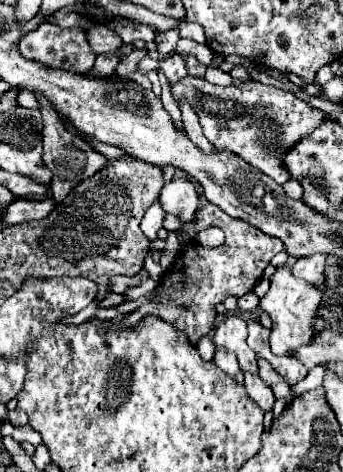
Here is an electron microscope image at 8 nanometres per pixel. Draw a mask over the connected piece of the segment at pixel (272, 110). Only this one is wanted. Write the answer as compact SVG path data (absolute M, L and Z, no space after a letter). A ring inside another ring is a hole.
M187 75L183 81L171 85L171 91L177 101L181 101L181 99L189 101L189 105L199 115L203 133L217 149L229 149L231 153L239 155L249 165L257 167L261 173L269 175L279 185L283 185L289 179L289 173L283 169L283 153L287 153L287 149L291 149L291 145L297 145L303 137L307 137L307 133L313 133L313 129L317 129L323 121L323 111L297 99L293 93L287 93L287 91L271 87L271 85L255 83L255 81L243 81L243 85L239 85L239 87L235 87L235 85L217 87L205 79Z

